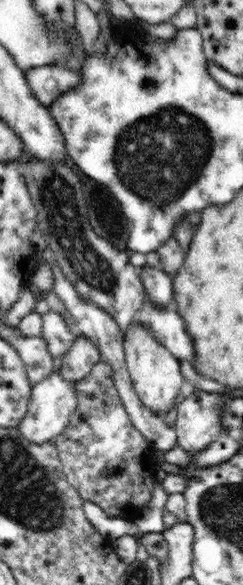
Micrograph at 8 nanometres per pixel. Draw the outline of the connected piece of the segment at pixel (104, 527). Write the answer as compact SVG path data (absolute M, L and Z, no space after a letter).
M90 501L83 502L83 509L87 519L100 534L107 535L113 539L128 535L136 538L137 528L134 522L128 522L124 518L110 518L105 513L105 510Z

